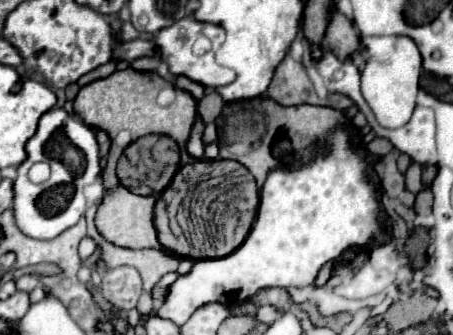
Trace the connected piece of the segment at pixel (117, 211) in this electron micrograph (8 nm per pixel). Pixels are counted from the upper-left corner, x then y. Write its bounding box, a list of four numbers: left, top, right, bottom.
[95,194,165,250]

